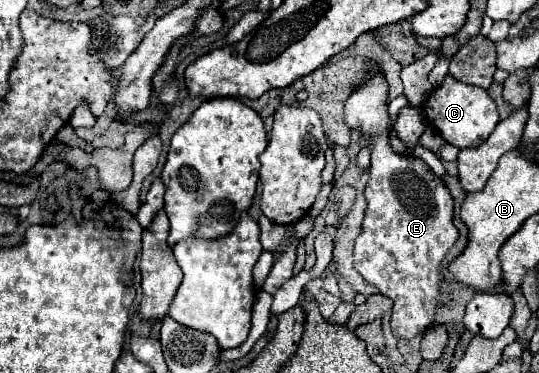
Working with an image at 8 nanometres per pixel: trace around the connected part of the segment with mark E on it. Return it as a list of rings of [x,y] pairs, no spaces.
[[[372,71],[366,83],[352,91],[352,95],[346,101],[346,123],[348,127],[354,127],[364,133],[364,139],[372,143],[372,163],[370,163],[370,181],[366,185],[366,217],[362,223],[362,231],[356,239],[354,247],[354,267],[356,271],[372,285],[380,289],[382,295],[390,297],[394,301],[392,309],[392,331],[400,339],[414,339],[422,333],[422,329],[430,327],[434,321],[434,313],[440,301],[440,263],[446,257],[446,253],[454,247],[458,239],[458,229],[452,223],[452,195],[448,187],[434,179],[430,167],[416,157],[398,155],[392,151],[388,139],[388,85],[384,75]]]

